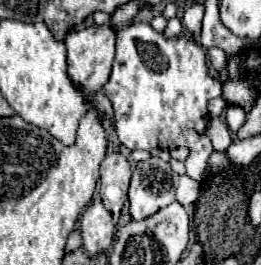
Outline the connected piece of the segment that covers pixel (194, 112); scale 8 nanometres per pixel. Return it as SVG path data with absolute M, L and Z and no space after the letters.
M134 23L118 31L116 59L104 95L114 105L116 135L124 147L154 149L154 147L188 147L186 175L202 181L206 161L212 153L212 143L206 137L208 101L222 95L222 83L208 73L206 51L186 33L180 39L166 39L148 23Z

